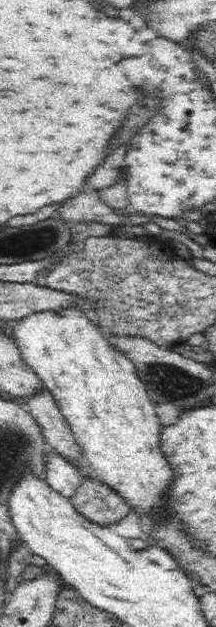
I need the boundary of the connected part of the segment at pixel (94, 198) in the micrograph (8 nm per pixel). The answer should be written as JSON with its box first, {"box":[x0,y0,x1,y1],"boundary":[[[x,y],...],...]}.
{"box":[57,189,127,228],"boundary":[[[85,189],[77,197],[69,199],[63,203],[63,207],[57,211],[57,216],[61,216],[67,223],[77,223],[80,221],[90,223],[96,221],[99,223],[111,223],[114,228],[115,223],[127,223],[127,219],[118,215],[113,207],[105,204],[101,200],[101,194],[98,190]]]}

